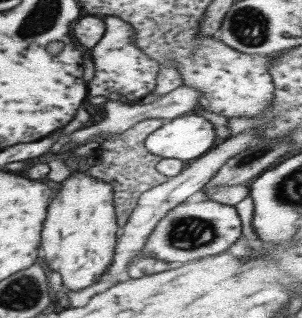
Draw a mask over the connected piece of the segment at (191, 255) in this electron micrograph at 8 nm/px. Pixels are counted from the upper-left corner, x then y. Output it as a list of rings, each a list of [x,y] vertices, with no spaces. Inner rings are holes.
[[[212,200],[196,203],[179,203],[168,210],[164,217],[155,223],[152,233],[147,237],[139,255],[150,255],[170,263],[180,263],[218,255],[226,251],[240,236],[240,219],[234,206],[224,205]]]

